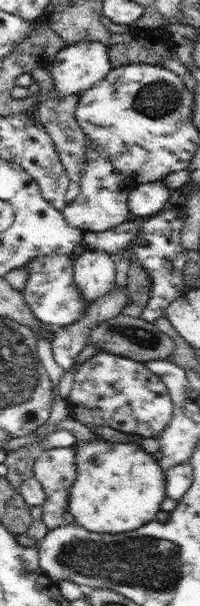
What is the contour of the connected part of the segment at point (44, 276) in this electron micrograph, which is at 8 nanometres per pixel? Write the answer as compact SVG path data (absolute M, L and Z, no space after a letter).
M50 254L34 257L26 263L30 277L23 295L36 318L50 326L66 327L86 314L88 303L82 297L73 277L73 259L67 254Z

